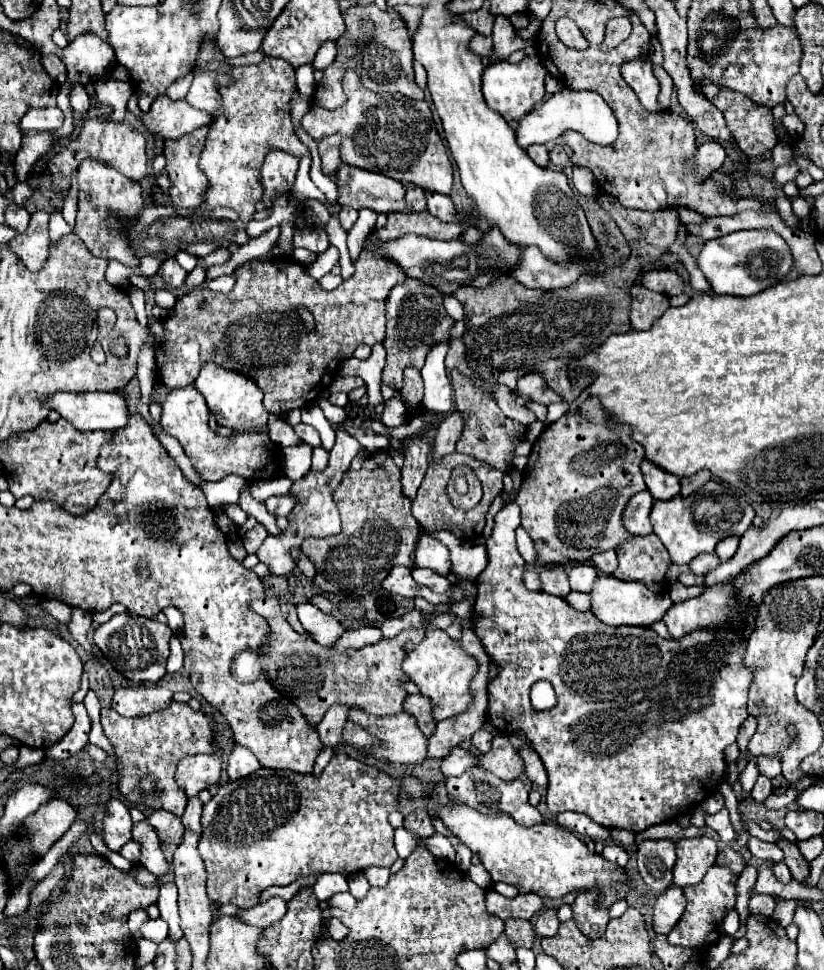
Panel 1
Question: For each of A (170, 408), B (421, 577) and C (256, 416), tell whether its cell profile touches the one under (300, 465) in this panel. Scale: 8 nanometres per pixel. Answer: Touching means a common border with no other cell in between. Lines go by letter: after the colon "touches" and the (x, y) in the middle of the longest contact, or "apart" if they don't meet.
A: touches (282, 459)
B: apart
C: apart

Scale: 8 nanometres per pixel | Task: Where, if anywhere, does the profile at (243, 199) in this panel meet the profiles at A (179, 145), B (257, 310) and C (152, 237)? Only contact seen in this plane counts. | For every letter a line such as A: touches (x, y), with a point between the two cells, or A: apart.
A: touches (201, 169)
B: apart
C: touches (227, 207)

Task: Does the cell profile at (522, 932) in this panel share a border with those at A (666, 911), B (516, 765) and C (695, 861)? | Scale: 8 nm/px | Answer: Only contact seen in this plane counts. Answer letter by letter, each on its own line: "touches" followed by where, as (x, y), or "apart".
A: apart
B: apart
C: apart

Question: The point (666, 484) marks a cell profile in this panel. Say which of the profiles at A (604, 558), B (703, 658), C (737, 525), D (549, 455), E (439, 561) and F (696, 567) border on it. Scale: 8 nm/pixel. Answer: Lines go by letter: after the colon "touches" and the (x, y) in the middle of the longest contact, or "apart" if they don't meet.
A: apart
B: apart
C: touches (666, 499)
D: touches (643, 474)
E: apart
F: apart

